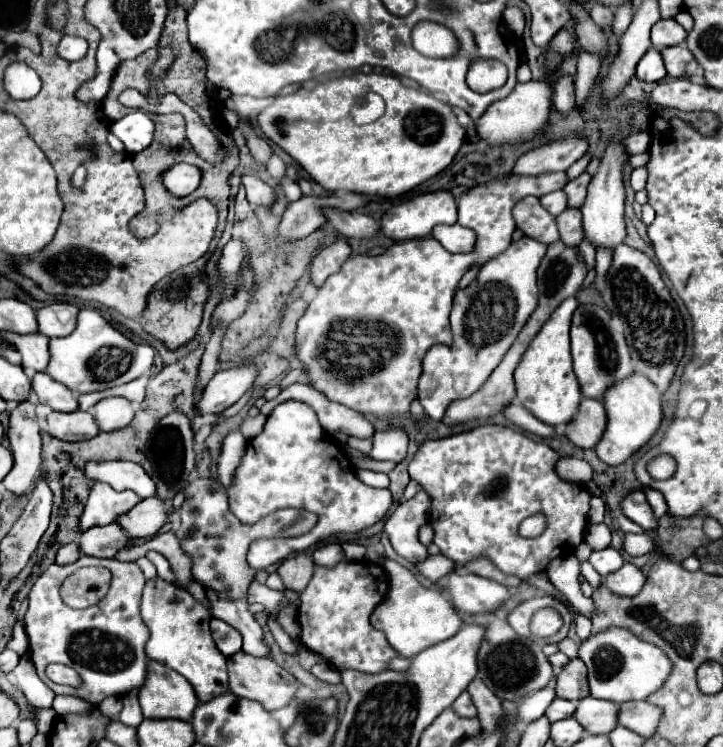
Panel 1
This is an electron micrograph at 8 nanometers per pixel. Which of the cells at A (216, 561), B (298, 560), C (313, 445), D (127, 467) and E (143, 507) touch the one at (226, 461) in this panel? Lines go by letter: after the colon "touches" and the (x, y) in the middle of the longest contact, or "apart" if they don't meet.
A: touches (221, 483)
B: apart
C: touches (238, 466)
D: apart
E: apart

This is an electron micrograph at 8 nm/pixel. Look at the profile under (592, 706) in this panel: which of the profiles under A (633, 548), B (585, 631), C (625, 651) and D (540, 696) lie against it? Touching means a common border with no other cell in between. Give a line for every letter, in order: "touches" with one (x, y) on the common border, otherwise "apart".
A: apart
B: apart
C: touches (607, 700)
D: apart

